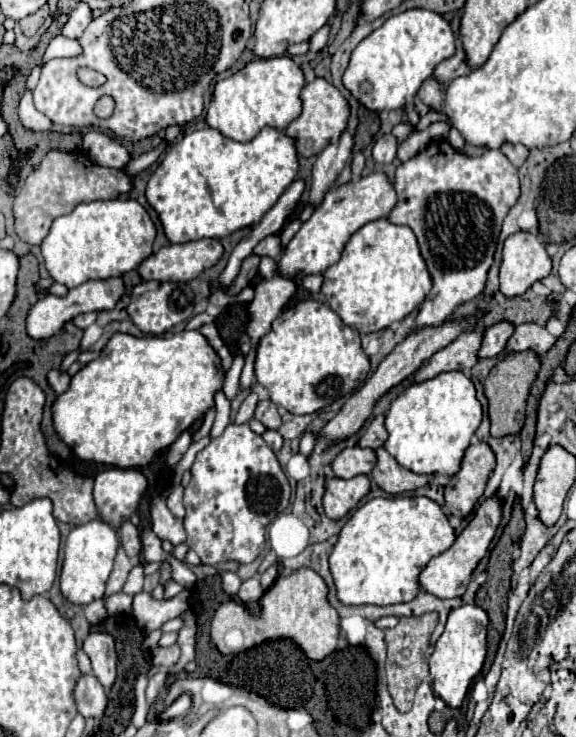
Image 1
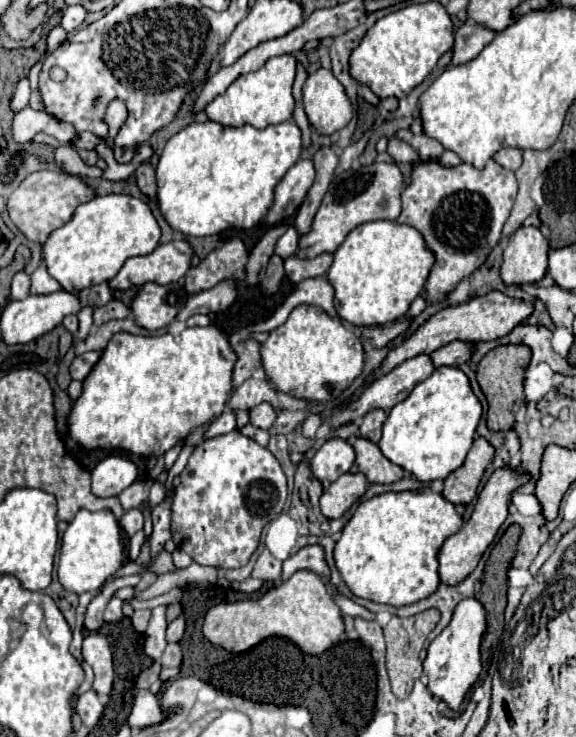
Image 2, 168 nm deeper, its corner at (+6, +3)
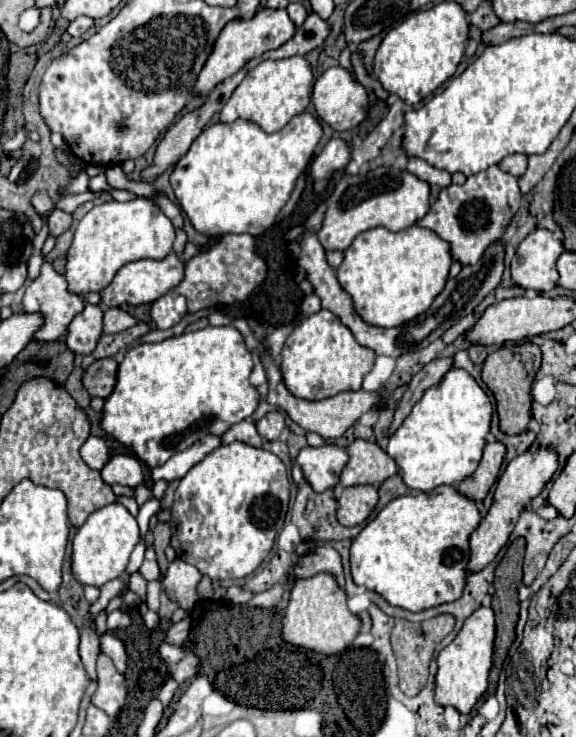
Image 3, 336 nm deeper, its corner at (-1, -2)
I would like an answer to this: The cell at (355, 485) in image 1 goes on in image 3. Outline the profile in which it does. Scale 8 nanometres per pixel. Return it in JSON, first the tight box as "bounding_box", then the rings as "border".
{"bounding_box":[337,486,379,526],"border":[[[349,486],[343,490],[337,510],[337,518],[343,526],[363,524],[379,502],[377,490],[373,486]]]}

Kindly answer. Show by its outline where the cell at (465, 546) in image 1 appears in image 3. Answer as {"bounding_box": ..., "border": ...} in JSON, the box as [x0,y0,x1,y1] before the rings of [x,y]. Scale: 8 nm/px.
{"bounding_box":[467,446,559,572],"border":[[[551,446],[525,450],[523,454],[519,454],[517,458],[513,458],[507,464],[505,472],[501,474],[501,478],[497,482],[489,514],[483,518],[483,522],[477,526],[477,530],[471,534],[471,560],[467,564],[469,572],[483,570],[483,566],[487,566],[497,556],[497,552],[507,544],[509,534],[513,532],[519,514],[545,488],[545,484],[551,480],[551,476],[555,474],[557,468],[559,468],[559,456]]]}

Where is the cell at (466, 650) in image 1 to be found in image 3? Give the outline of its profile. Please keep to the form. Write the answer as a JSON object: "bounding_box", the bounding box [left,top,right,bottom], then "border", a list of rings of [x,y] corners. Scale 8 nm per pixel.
{"bounding_box":[435,608,495,714],"border":[[[479,608],[471,618],[465,620],[461,632],[455,636],[455,640],[445,646],[437,656],[437,676],[435,676],[435,702],[441,706],[453,706],[461,714],[469,714],[477,700],[485,694],[488,689],[489,668],[492,667],[493,649],[495,640],[495,614],[491,608]]]}

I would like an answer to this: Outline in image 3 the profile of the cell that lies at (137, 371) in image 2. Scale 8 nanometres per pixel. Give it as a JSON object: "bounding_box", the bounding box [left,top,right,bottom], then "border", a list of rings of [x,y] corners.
{"bounding_box":[101,326,259,468],"border":[[[207,326],[203,330],[195,330],[195,332],[183,332],[181,336],[173,336],[173,338],[167,338],[159,344],[139,344],[139,346],[133,346],[127,354],[125,354],[125,360],[119,364],[119,374],[117,374],[117,384],[115,384],[115,390],[113,394],[105,400],[105,408],[103,408],[103,418],[101,418],[101,428],[111,434],[117,442],[121,442],[123,446],[131,448],[139,460],[143,460],[149,468],[157,468],[157,466],[163,466],[171,456],[183,452],[185,448],[189,448],[191,444],[195,444],[199,438],[207,436],[207,434],[213,434],[213,436],[221,436],[227,428],[231,428],[235,422],[241,422],[245,418],[249,418],[255,410],[257,410],[257,404],[259,404],[259,392],[257,388],[249,382],[249,374],[253,370],[253,354],[247,350],[245,346],[245,340],[241,336],[241,332],[233,326]]]}

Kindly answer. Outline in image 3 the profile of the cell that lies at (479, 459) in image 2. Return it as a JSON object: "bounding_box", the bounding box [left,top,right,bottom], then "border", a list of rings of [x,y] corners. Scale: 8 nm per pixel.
{"bounding_box":[459,442,505,502],"border":[[[489,442],[485,446],[485,452],[483,452],[483,458],[475,470],[475,474],[471,474],[469,478],[465,478],[463,482],[459,482],[459,492],[467,498],[473,498],[477,502],[481,502],[489,488],[495,484],[497,476],[499,476],[499,470],[501,470],[501,464],[503,464],[503,458],[505,458],[505,446],[501,442]]]}

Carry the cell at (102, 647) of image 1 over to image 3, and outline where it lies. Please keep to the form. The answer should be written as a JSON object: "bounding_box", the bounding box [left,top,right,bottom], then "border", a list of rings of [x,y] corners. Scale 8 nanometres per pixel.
{"bounding_box":[91,654,127,718],"border":[[[99,654],[97,658],[97,690],[91,696],[91,704],[107,712],[107,716],[115,718],[127,698],[127,688],[123,686],[123,676],[113,666],[107,654]]]}

